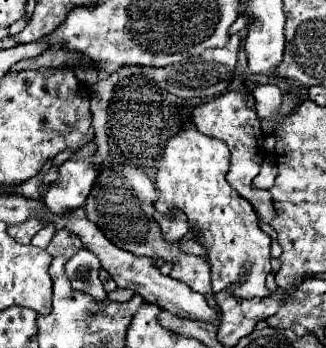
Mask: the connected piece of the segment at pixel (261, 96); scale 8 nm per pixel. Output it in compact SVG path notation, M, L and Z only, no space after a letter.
M259 85L253 91L257 101L257 115L263 117L277 117L277 109L281 105L281 91L275 85Z

